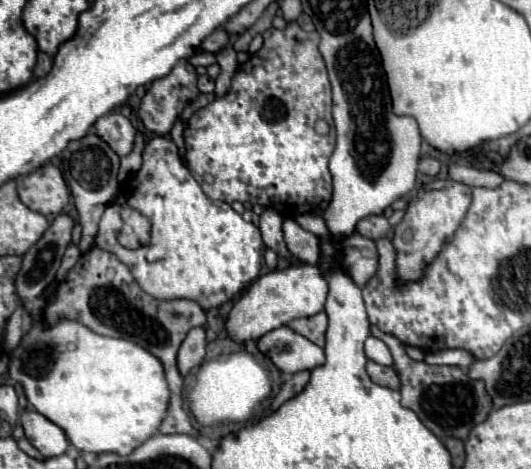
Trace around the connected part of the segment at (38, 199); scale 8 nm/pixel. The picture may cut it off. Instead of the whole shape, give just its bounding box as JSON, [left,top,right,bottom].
[19,164,69,214]

